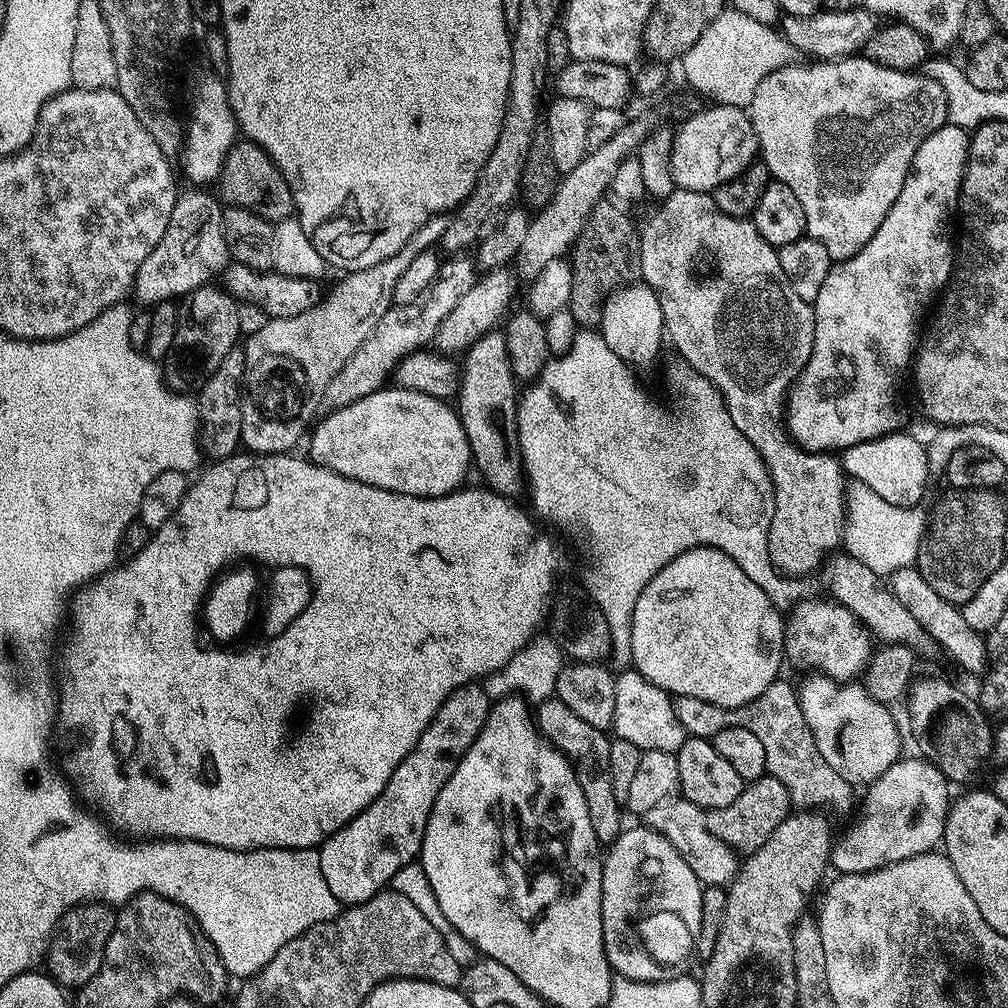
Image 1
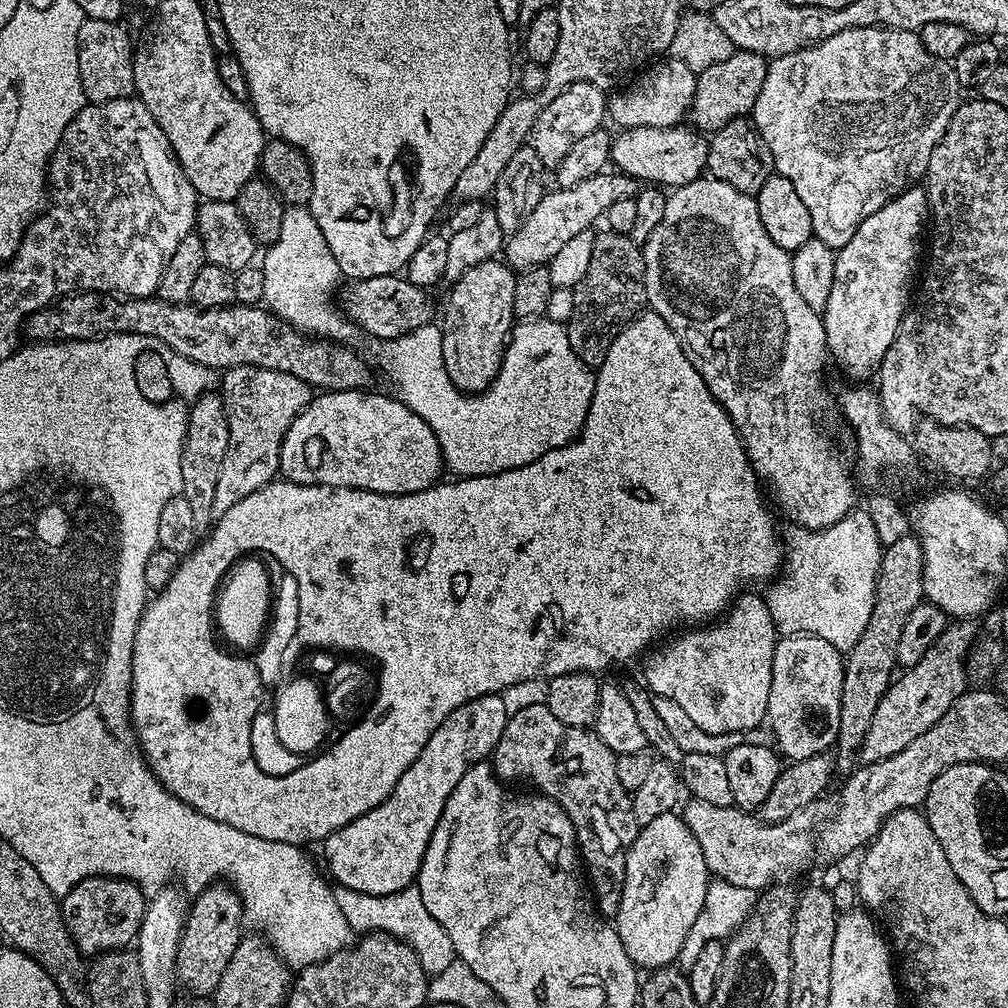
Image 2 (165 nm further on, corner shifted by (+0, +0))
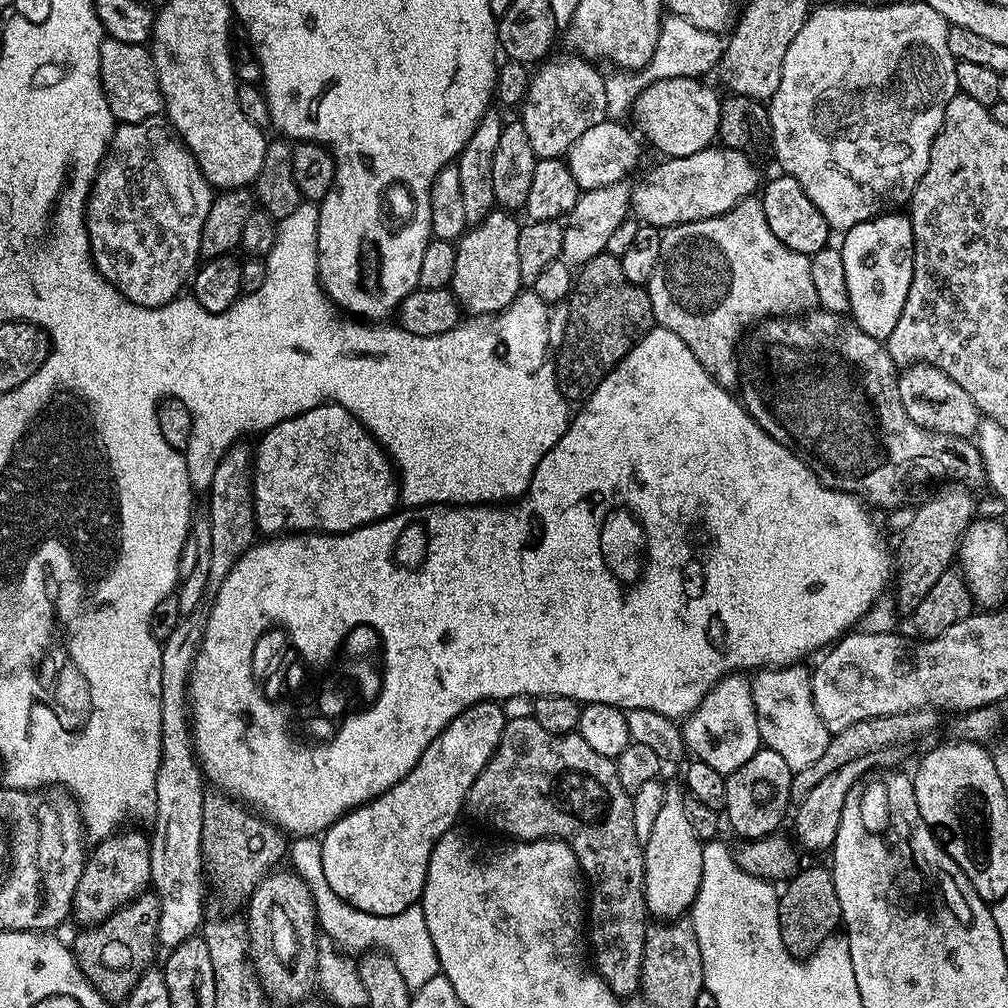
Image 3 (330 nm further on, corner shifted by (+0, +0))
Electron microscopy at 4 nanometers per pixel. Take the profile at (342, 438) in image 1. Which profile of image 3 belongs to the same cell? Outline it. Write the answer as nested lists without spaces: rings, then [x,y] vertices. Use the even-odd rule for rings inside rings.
[[[320,404],[317,408],[304,409],[301,416],[295,416],[289,420],[283,420],[281,424],[275,424],[259,437],[260,449],[255,449],[252,458],[252,510],[254,513],[254,524],[264,534],[307,534],[310,532],[349,532],[355,528],[361,528],[372,524],[376,520],[384,520],[393,512],[397,511],[400,500],[400,486],[398,483],[398,472],[388,453],[382,445],[369,434],[367,428],[360,423],[350,410],[346,410],[337,404]]]

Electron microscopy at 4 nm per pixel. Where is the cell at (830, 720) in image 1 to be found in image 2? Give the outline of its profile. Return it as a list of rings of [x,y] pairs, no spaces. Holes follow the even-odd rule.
[[[798,634],[777,639],[766,720],[781,757],[789,756],[792,762],[805,760],[835,745],[845,663],[842,653],[826,638]]]

